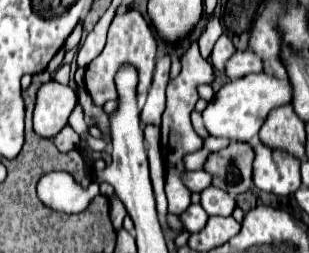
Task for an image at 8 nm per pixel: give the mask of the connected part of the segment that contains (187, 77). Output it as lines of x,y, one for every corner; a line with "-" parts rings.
192,39
190,45
186,47
184,55
182,55
182,73
168,83
168,89
166,89
168,101
166,101
166,111
162,115
162,127
160,127
160,131
162,131
160,147
162,147
164,171
166,171
166,197
168,197
168,203
170,203
168,209
170,209
170,213
176,213
176,215
182,215
192,203
190,201
192,193
182,183
182,175
186,171
184,155
204,147
202,137
196,135
196,131
194,131
194,127
190,123
190,113
194,111
194,105
200,99
198,87
200,85
210,85
212,81
214,81
214,67
206,59
202,59
202,55
198,51
198,43

